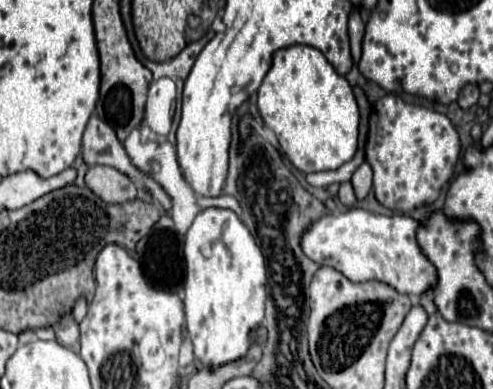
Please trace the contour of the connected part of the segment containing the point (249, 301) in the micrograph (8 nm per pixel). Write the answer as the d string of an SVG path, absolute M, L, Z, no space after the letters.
M205 208L201 210L191 228L187 230L183 256L187 264L187 280L185 280L185 316L187 316L187 332L195 348L195 356L203 366L221 366L225 362L233 362L247 354L251 346L251 332L263 322L265 316L265 284L267 270L265 258L241 222L241 218L229 208Z

